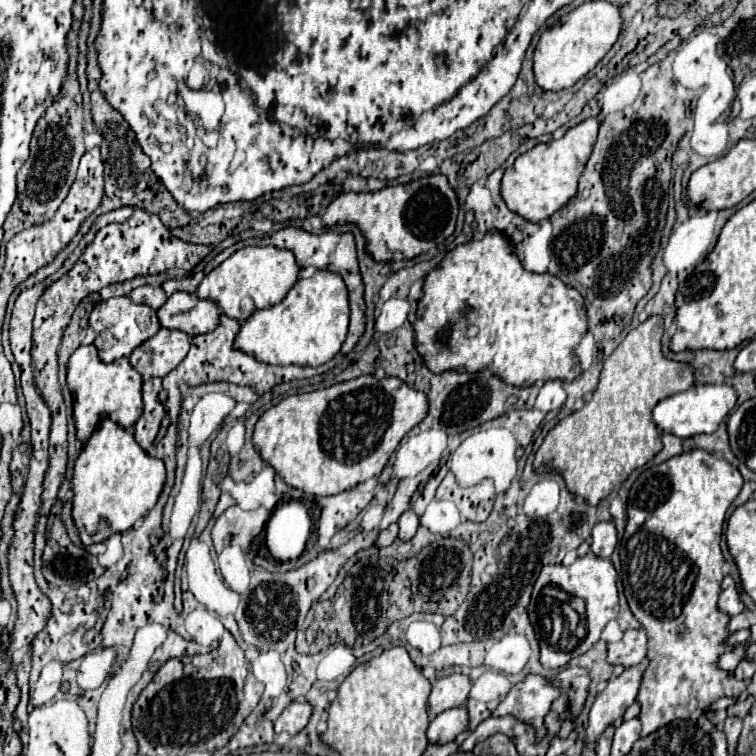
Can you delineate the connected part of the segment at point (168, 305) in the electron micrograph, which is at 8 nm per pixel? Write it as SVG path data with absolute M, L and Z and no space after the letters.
M173 292L157 310L157 318L163 328L181 330L189 336L211 332L219 324L219 314L217 304L187 292Z

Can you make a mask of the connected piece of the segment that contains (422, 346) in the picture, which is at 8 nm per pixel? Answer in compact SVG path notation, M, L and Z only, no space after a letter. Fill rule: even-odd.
M487 232L481 240L471 240L465 244L459 244L457 248L449 250L445 254L445 258L441 260L439 268L431 270L425 280L423 280L423 296L417 302L417 320L413 322L415 328L415 348L417 352L423 356L425 366L435 372L447 372L447 370L457 370L457 372L481 372L481 370L491 370L495 376L499 376L501 380L505 380L507 384L513 386L531 386L535 382L547 382L547 380L561 380L561 382L571 382L573 378L577 378L581 374L581 366L579 366L579 358L575 356L575 348L581 342L581 338L587 332L587 314L585 314L585 304L583 304L583 296L575 290L565 286L561 280L557 280L551 274L535 274L535 272L527 272L513 246L509 244L509 240L501 234L501 232ZM541 294L551 294L551 302L549 304L541 304Z

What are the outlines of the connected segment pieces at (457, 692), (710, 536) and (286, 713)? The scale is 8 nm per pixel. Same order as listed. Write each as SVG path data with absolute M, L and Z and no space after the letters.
M451 674L451 676L437 680L427 700L429 714L437 716L449 708L465 704L469 690L471 690L471 682L465 674Z
M691 450L691 452L683 452L679 456L673 456L673 458L669 458L667 462L663 462L659 466L649 466L647 470L643 470L637 476L637 480L633 482L633 486L629 490L629 498L627 498L627 526L625 526L625 534L621 538L621 544L619 544L619 556L621 556L621 580L623 580L623 588L625 588L625 596L627 596L629 608L635 614L635 618L641 622L641 626L645 628L647 638L649 638L649 652L647 652L649 666L645 670L645 676L643 676L641 688L639 688L639 696L637 696L637 702L641 704L641 714L639 714L639 720L643 724L641 736L649 736L657 728L667 726L669 722L673 722L677 718L681 718L681 720L697 720L707 710L707 706L711 702L715 702L715 700L719 700L723 696L737 698L747 688L747 684L749 684L749 680L735 680L733 674L727 674L727 672L719 670L717 664L715 664L719 654L729 650L729 646L723 642L727 638L727 634L729 634L727 632L729 616L723 614L717 608L719 586L721 586L721 580L723 580L723 564L725 564L725 558L721 554L719 542L721 542L725 512L731 506L731 502L737 498L737 494L741 492L741 486L743 486L741 474L727 460L719 460L719 458L715 458L713 454L709 454L705 450Z
M297 700L297 702L291 702L283 712L281 716L277 718L275 722L275 732L281 734L281 732L287 732L289 736L295 736L297 732L301 732L309 718L311 718L311 704L305 702L305 700Z

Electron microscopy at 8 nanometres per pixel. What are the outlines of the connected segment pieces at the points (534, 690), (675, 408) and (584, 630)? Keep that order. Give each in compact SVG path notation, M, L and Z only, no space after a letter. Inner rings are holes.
M527 674L525 680L515 684L499 708L491 712L491 716L505 716L511 714L513 718L519 718L521 722L535 728L537 740L545 736L545 716L551 710L551 704L557 700L557 694L561 690L553 686L545 676L539 674Z
M697 384L685 392L679 392L675 396L661 400L653 408L653 422L659 428L659 432L673 434L679 438L691 438L695 434L711 434L717 430L719 422L733 410L735 402L737 402L737 392L727 384L721 384L721 386Z
M591 552L583 558L577 558L575 564L563 566L543 566L535 584L529 602L529 620L535 630L539 648L541 648L541 664L545 668L561 668L569 664L569 660L585 654L599 640L605 624L619 614L619 596L617 596L617 572L611 560L603 560L593 556ZM569 598L581 598L585 602L585 622L573 624L573 608L569 606Z

